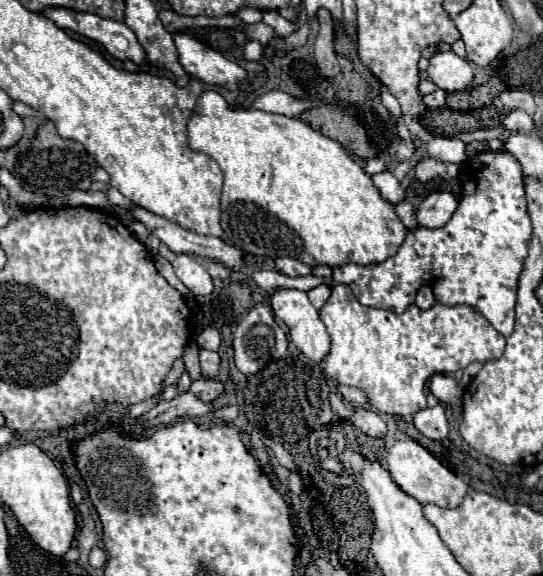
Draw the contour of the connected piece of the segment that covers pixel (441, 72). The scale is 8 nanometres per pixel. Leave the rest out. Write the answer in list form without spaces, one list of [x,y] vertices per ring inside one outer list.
[[[437,52],[429,60],[427,76],[445,92],[465,90],[473,80],[473,68],[455,52]]]

